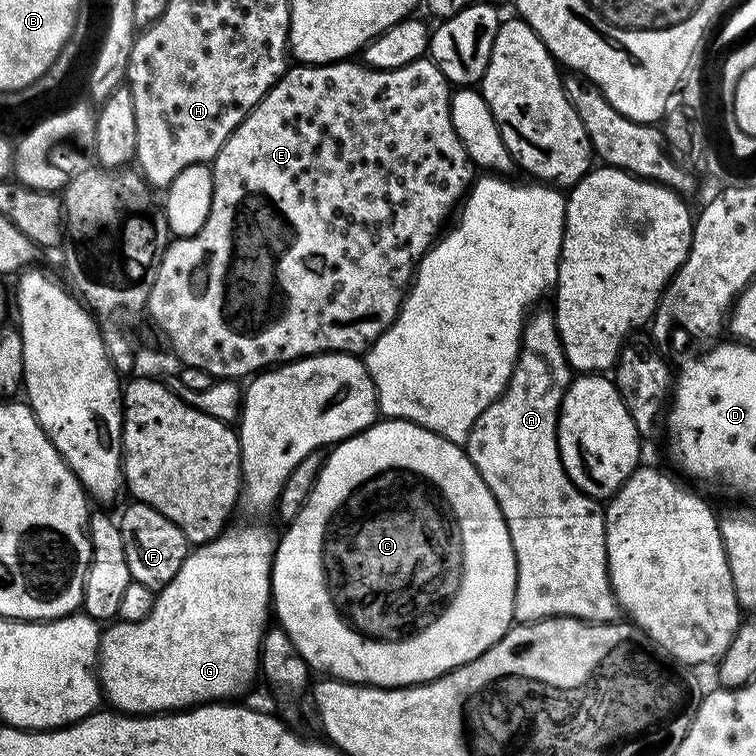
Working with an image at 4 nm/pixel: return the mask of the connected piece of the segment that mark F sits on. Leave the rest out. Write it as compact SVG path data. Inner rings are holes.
M129 503L122 518L119 517L120 533L124 539L126 550L126 566L130 566L130 574L134 584L141 584L153 590L159 590L175 578L178 570L189 563L190 545L186 534L173 526L168 518L159 514L144 503Z

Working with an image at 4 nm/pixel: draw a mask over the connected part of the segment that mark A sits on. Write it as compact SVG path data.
M551 311L531 315L524 326L520 355L516 357L512 378L506 390L477 415L476 425L468 431L466 451L478 470L482 482L494 494L498 510L506 522L516 559L517 621L534 624L554 616L569 616L594 624L606 624L621 615L620 602L608 577L605 509L597 501L574 486L566 474L558 446L558 422L564 395L572 385L574 373L562 350L556 318Z

